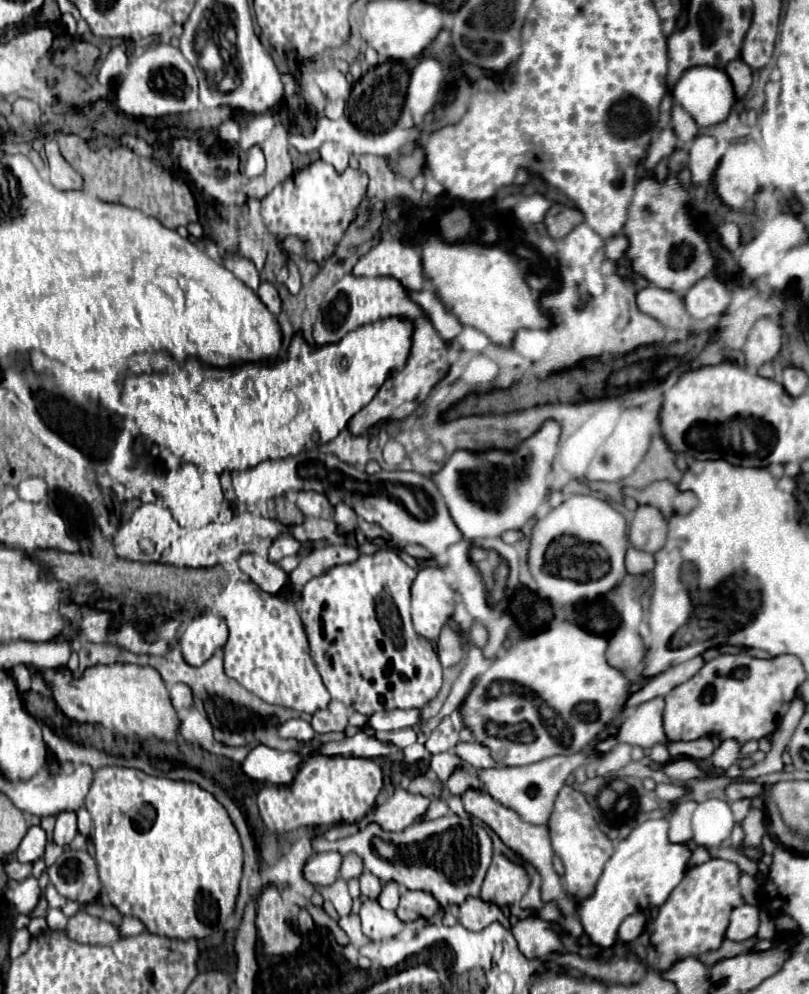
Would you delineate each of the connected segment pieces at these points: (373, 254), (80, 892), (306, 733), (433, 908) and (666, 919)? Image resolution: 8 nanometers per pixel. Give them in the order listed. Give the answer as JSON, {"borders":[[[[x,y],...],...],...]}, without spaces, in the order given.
{"borders":[[[[382,239],[356,263],[352,273],[356,277],[396,277],[408,291],[418,291],[424,283],[420,255],[398,239]]],[[[66,849],[46,873],[60,895],[78,901],[80,905],[92,903],[100,893],[98,869],[88,851]]],[[[290,719],[278,727],[278,735],[284,739],[298,739],[298,741],[310,741],[314,739],[314,729],[304,719]]],[[[402,889],[400,893],[400,905],[396,909],[396,915],[402,921],[412,921],[418,917],[432,917],[438,911],[438,901],[426,893],[426,891],[410,891],[410,889]]],[[[710,859],[700,867],[688,869],[680,887],[672,891],[668,901],[658,909],[656,919],[650,923],[650,941],[662,955],[660,971],[666,971],[676,959],[700,957],[720,947],[730,921],[730,911],[744,903],[738,877],[738,867],[724,859]]]]}

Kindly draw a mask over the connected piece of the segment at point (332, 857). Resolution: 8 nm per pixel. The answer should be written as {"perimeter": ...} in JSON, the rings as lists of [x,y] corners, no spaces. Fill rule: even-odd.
{"perimeter":[[[334,851],[328,853],[316,853],[312,855],[304,865],[304,879],[312,885],[332,885],[338,877],[340,869],[340,855]]]}

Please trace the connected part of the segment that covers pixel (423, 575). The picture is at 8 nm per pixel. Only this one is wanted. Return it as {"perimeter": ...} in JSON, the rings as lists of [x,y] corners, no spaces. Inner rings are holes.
{"perimeter":[[[440,567],[420,569],[412,583],[412,621],[416,633],[430,641],[436,641],[442,625],[452,617],[452,613],[454,613],[454,591],[446,583],[444,571]]]}

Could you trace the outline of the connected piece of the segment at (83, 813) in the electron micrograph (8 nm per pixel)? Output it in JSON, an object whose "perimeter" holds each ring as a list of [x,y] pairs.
{"perimeter":[[[80,807],[80,809],[78,809],[78,831],[88,837],[88,835],[90,835],[90,827],[92,827],[90,813],[88,813],[86,807]]]}

